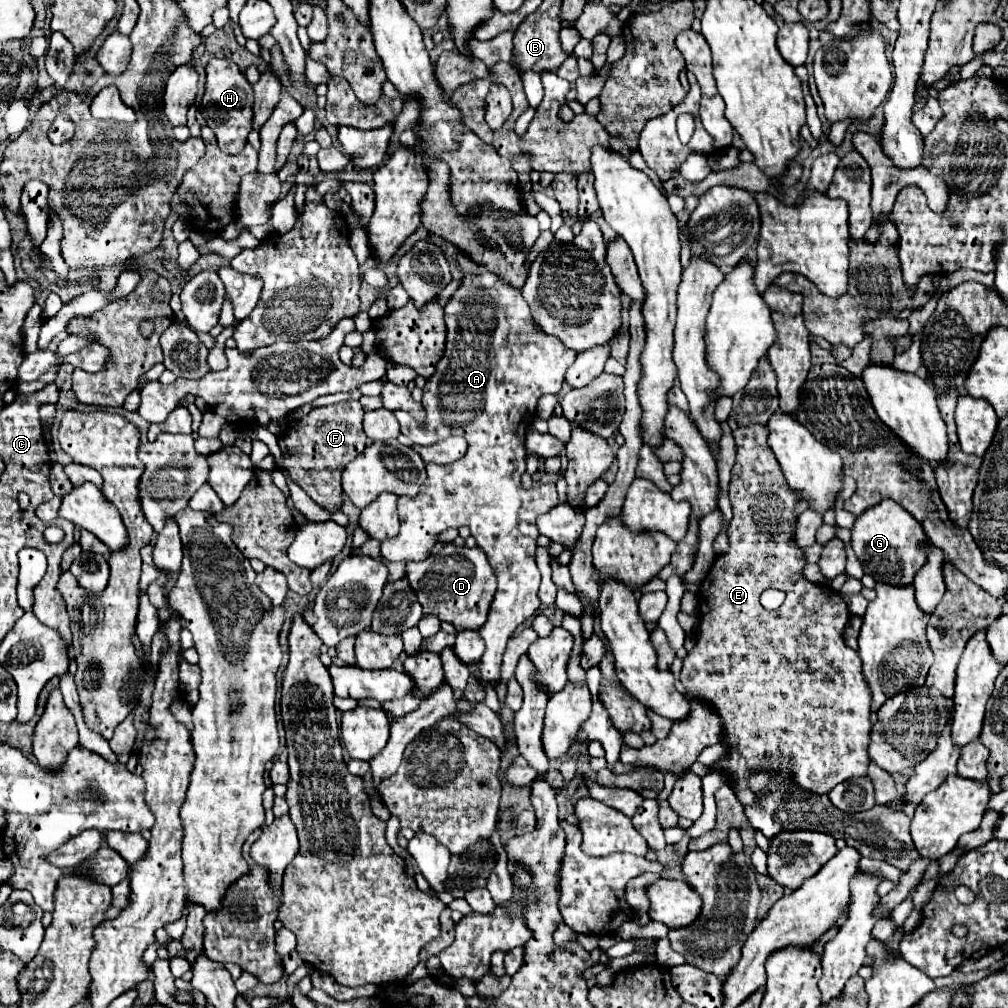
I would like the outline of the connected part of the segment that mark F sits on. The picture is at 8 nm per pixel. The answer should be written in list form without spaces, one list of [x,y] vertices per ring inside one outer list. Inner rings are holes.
[[[345,400],[329,406],[313,408],[309,414],[297,418],[295,428],[285,428],[279,434],[281,448],[281,468],[289,472],[289,478],[301,486],[309,498],[335,514],[343,504],[341,470],[357,454],[365,450],[369,438],[363,432],[363,406],[359,400]]]

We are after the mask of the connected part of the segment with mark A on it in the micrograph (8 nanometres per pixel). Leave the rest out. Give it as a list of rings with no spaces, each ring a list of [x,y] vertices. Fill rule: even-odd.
[[[491,272],[481,276],[465,276],[465,280],[461,282],[461,288],[445,306],[447,348],[443,358],[437,364],[437,372],[427,380],[423,388],[423,406],[429,416],[427,428],[415,426],[415,422],[411,422],[411,416],[407,412],[399,412],[399,410],[395,412],[395,418],[401,424],[401,434],[409,436],[415,444],[433,444],[441,438],[457,434],[467,440],[469,444],[467,454],[461,460],[447,466],[427,464],[427,482],[421,486],[415,498],[407,498],[407,496],[399,498],[395,494],[383,494],[379,502],[373,502],[371,506],[363,508],[359,516],[359,528],[363,528],[369,534],[369,538],[375,538],[381,542],[381,554],[389,562],[421,562],[431,554],[431,548],[437,544],[437,536],[441,532],[445,532],[447,528],[461,528],[461,526],[471,528],[473,538],[477,540],[479,548],[487,554],[489,564],[497,576],[497,592],[495,592],[487,622],[479,628],[479,636],[485,642],[485,654],[479,664],[481,672],[479,672],[477,684],[483,690],[487,686],[493,686],[493,688],[499,686],[501,658],[503,658],[507,640],[525,620],[535,616],[541,608],[541,602],[537,596],[541,574],[535,564],[539,530],[535,526],[535,520],[539,514],[545,514],[547,510],[559,504],[559,494],[555,484],[545,484],[545,486],[529,488],[529,490],[521,486],[521,474],[525,474],[525,458],[527,458],[523,442],[525,442],[525,432],[533,422],[537,400],[543,394],[557,394],[563,386],[565,370],[575,362],[575,354],[571,354],[571,350],[563,350],[557,338],[549,338],[547,334],[535,330],[529,306],[525,304],[523,296],[517,300],[513,298],[513,302],[507,300],[507,304],[497,304],[497,310],[495,310],[493,290],[513,290],[513,288],[509,288],[507,284],[501,284],[501,280]],[[483,314],[491,318],[491,328],[487,326],[487,334],[483,334]]]

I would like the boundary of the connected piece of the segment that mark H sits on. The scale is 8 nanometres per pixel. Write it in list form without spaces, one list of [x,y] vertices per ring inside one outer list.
[[[213,58],[207,64],[207,90],[205,104],[201,106],[201,114],[207,120],[207,126],[215,132],[217,144],[225,154],[239,154],[245,148],[247,136],[253,124],[253,86],[247,82],[245,74],[237,68],[233,60]]]

